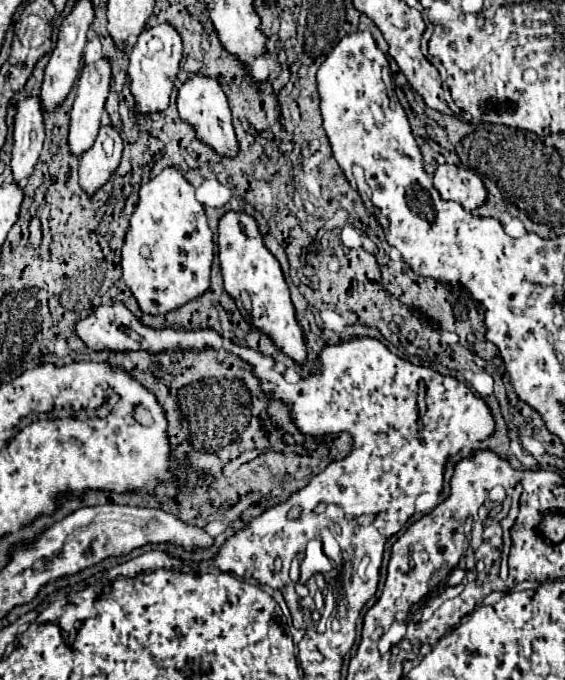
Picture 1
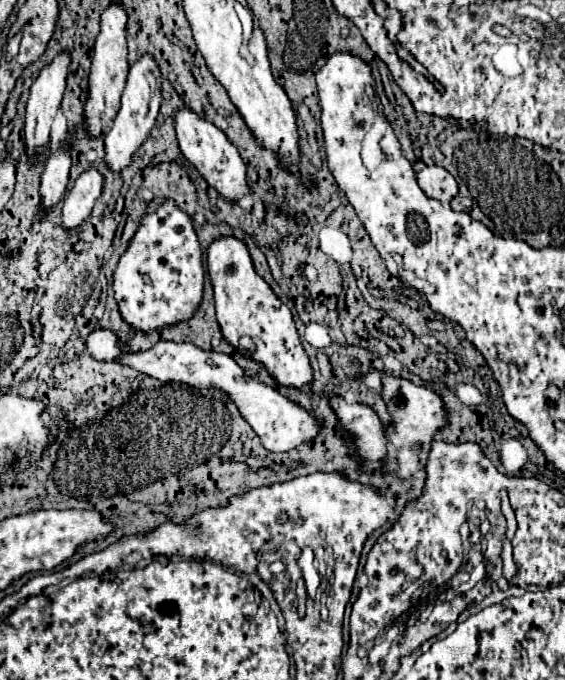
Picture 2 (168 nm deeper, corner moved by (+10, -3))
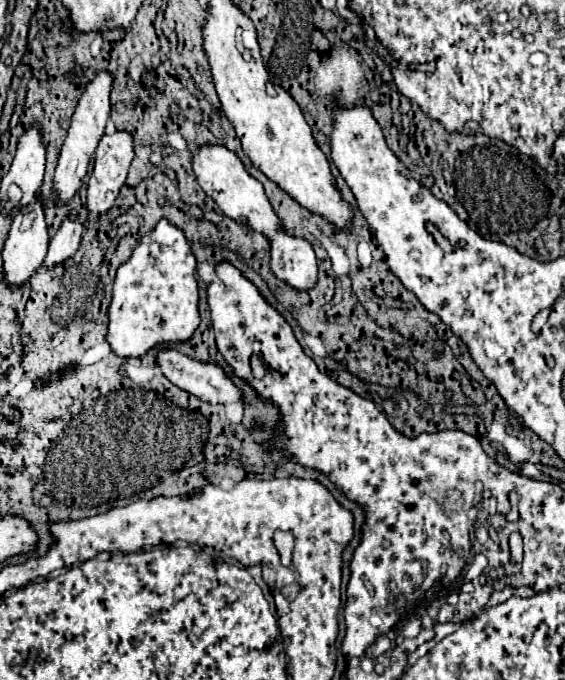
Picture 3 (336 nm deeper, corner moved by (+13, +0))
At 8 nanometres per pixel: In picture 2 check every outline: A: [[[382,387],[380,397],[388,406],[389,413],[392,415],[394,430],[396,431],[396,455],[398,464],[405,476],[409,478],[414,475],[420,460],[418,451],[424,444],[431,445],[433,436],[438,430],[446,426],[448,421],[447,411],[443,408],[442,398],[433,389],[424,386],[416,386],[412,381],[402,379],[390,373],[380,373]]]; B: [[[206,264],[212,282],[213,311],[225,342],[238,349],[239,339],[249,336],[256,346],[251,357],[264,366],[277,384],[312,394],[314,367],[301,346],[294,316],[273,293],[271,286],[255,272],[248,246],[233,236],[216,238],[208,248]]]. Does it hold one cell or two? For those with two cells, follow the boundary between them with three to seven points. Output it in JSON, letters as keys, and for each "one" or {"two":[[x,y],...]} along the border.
{"A":"one","B":"one"}

